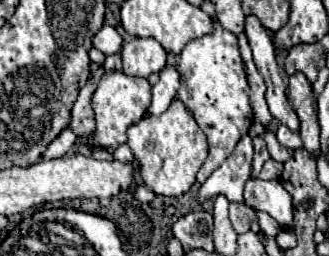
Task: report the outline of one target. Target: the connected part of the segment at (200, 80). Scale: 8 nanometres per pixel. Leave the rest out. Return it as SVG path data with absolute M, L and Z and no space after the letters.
M213 18L213 32L191 40L179 54L181 88L177 98L191 110L199 128L209 140L209 156L197 174L197 182L205 182L209 174L233 152L239 138L249 132L253 122L253 112L249 106L249 82L245 74L245 64L239 54L237 36L227 32L217 18Z

